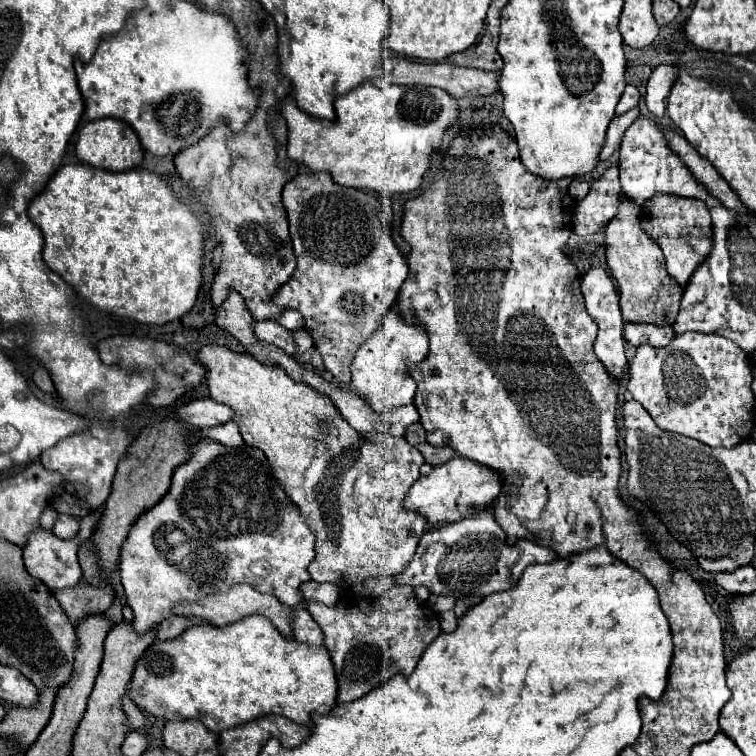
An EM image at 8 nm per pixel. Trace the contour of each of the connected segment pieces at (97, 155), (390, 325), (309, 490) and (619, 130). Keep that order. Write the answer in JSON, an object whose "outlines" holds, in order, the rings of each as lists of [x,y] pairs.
{"outlines":[[[[98,119],[98,121],[86,121],[76,139],[76,155],[80,161],[98,167],[98,169],[108,169],[108,171],[128,171],[140,167],[144,159],[144,151],[140,145],[138,135],[134,129],[118,119]]],[[[394,303],[386,311],[376,333],[356,351],[352,367],[350,367],[350,371],[352,371],[350,387],[354,387],[354,391],[358,395],[362,395],[366,401],[370,401],[370,407],[376,413],[384,413],[398,405],[412,403],[414,393],[416,393],[416,381],[412,379],[408,365],[424,361],[426,353],[428,353],[428,337],[426,337],[424,325],[418,321],[406,323],[400,317],[398,305]]],[[[206,345],[200,349],[198,357],[208,369],[210,397],[234,409],[234,421],[240,427],[244,443],[264,451],[274,469],[276,481],[306,517],[310,529],[314,529],[316,557],[308,565],[312,579],[348,589],[368,577],[400,573],[412,561],[416,545],[428,527],[422,513],[410,511],[404,505],[408,489],[420,477],[420,465],[424,463],[422,453],[404,437],[358,433],[348,425],[328,397],[318,395],[308,385],[294,383],[284,369],[266,367],[248,353],[240,355],[226,347]]],[[[636,107],[636,109],[630,109],[630,111],[626,111],[626,113],[614,117],[614,121],[610,123],[608,135],[606,135],[604,149],[602,149],[602,153],[600,153],[600,161],[610,159],[610,155],[620,147],[620,141],[622,141],[622,137],[624,137],[624,131],[638,119],[638,115],[640,115],[640,109]]]]}

